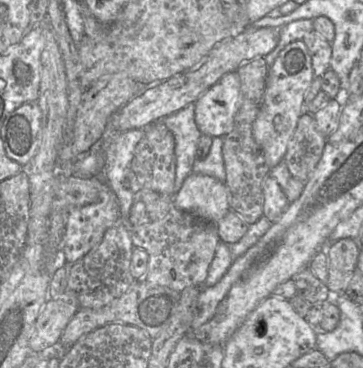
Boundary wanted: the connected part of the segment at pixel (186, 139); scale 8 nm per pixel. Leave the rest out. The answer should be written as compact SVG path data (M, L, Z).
M190 103L161 120L172 132L175 140L174 194L181 189L185 178L193 172L193 163L197 158L197 145L202 134L196 125L194 112L195 103Z

